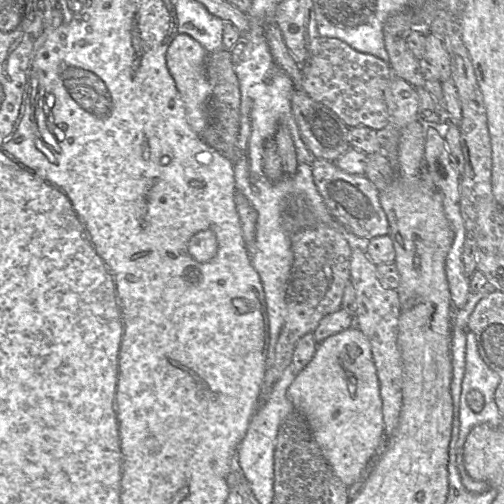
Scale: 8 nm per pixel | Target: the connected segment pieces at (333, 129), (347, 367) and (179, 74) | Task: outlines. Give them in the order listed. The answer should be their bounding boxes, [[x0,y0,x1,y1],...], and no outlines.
[[291,88,351,163],[287,326,385,488],[166,33,211,137]]

